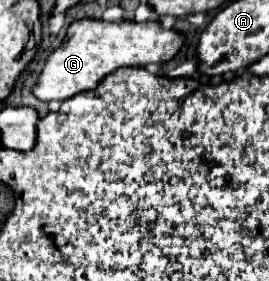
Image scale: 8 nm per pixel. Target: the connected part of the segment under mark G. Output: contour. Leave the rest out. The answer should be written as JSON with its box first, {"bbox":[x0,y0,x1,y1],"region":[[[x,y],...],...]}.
{"bbox":[31,19,183,101],"region":[[[97,19],[73,21],[67,29],[65,41],[57,47],[37,75],[31,93],[41,101],[65,101],[81,91],[95,89],[103,77],[119,67],[145,67],[149,63],[165,63],[177,55],[183,45],[183,35],[175,29],[161,29],[157,21],[119,21],[107,23]]]}

